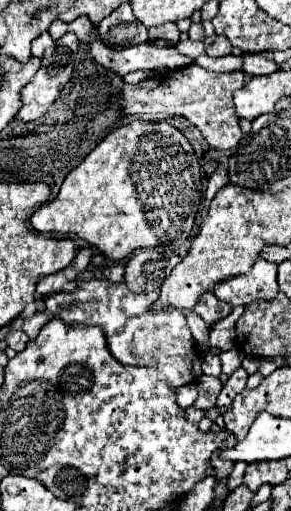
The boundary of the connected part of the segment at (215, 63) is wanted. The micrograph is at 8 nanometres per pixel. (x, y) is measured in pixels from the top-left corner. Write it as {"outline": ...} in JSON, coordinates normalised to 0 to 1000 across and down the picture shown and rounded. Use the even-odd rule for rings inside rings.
{"outline":[[[708,106],[680,110],[667,117],[667,125],[729,137],[729,141],[804,141],[804,137],[832,137],[832,114],[825,110],[763,110],[763,114],[722,114]]]}

